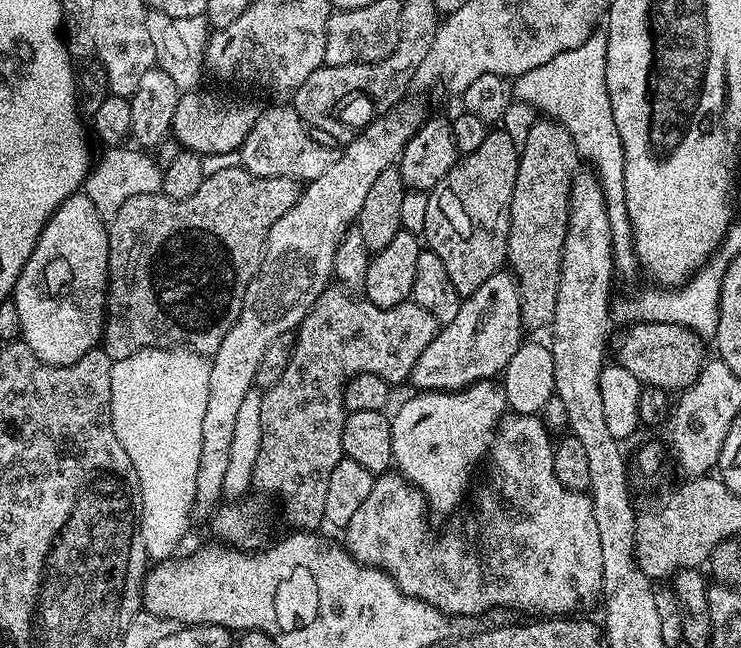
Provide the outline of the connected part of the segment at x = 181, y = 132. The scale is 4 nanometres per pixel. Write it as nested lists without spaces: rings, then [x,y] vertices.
[[[185,91],[180,98],[178,110],[174,110],[171,135],[179,142],[181,149],[199,152],[201,157],[220,156],[223,152],[235,153],[244,145],[246,134],[260,116],[261,109],[250,101],[239,104],[228,96],[215,96],[212,92],[200,92],[197,96]]]

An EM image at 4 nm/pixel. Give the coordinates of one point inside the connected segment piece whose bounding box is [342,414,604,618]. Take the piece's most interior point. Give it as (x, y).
(528, 543)

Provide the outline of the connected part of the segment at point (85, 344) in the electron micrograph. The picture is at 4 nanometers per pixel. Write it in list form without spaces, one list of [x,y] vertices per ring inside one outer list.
[[[77,194],[66,198],[66,202],[54,210],[34,246],[34,254],[30,254],[18,278],[14,299],[22,322],[20,335],[42,362],[73,364],[101,343],[108,303],[108,229],[88,196]]]

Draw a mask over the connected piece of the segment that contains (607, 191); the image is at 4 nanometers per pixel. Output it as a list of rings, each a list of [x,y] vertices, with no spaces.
[[[597,30],[590,38],[586,38],[586,42],[582,42],[582,46],[574,46],[574,50],[566,50],[550,58],[546,66],[534,66],[534,70],[515,77],[511,81],[510,92],[524,104],[509,103],[508,109],[504,111],[502,128],[510,134],[510,138],[523,142],[526,134],[530,134],[530,126],[534,126],[538,119],[538,113],[532,108],[537,108],[540,114],[566,126],[566,130],[574,138],[576,151],[582,154],[587,163],[588,160],[592,163],[589,164],[591,171],[600,179],[613,237],[628,246],[632,242],[632,233],[628,214],[624,211],[624,151],[618,126],[614,126],[610,94],[606,90],[607,45],[607,35]]]

